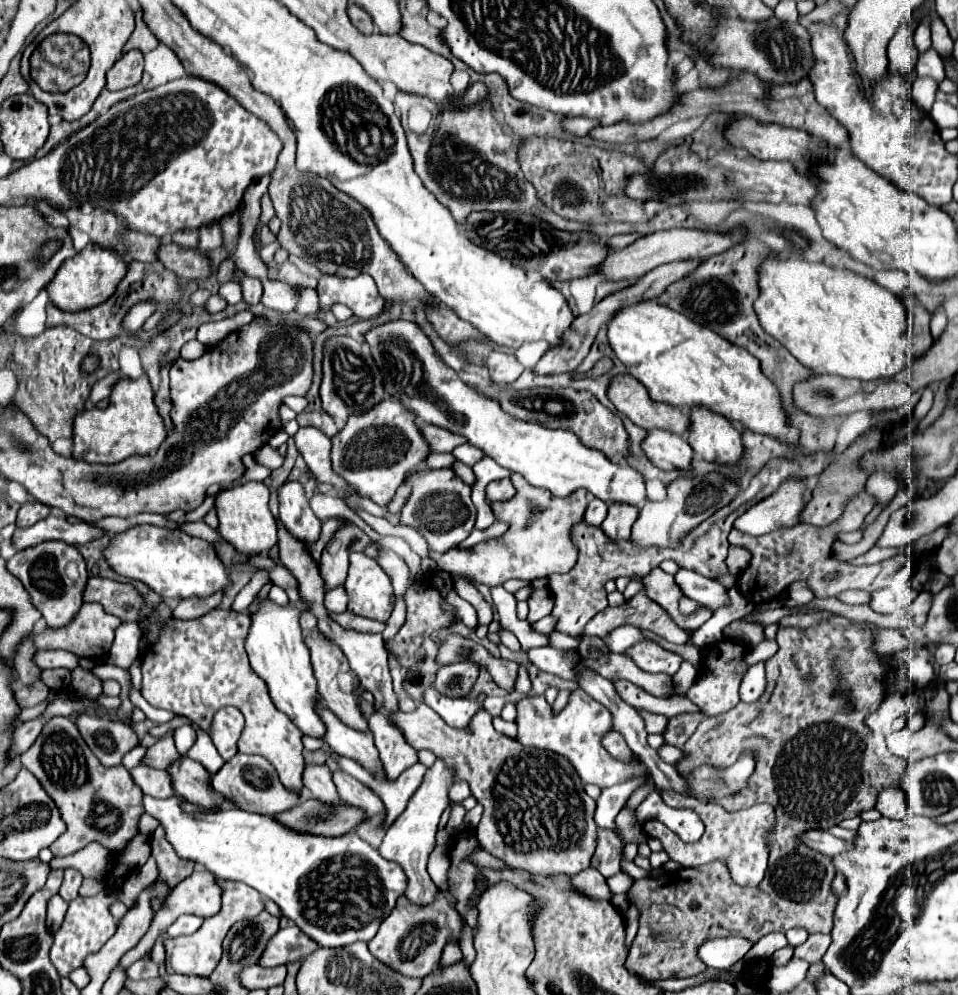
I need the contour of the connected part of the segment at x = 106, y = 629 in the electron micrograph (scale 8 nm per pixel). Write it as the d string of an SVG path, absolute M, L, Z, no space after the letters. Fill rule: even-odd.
M83 603L83 607L77 611L77 617L73 617L69 625L59 627L59 629L47 627L45 631L41 631L39 635L33 637L33 645L37 649L65 649L79 657L103 661L111 649L113 635L119 625L121 625L121 619L105 613L105 609L99 603Z

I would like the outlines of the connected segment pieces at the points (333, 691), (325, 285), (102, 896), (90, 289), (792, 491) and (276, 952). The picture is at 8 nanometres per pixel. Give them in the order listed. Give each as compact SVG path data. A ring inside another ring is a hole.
M313 629L313 633L309 633L305 637L305 643L311 651L311 661L313 661L313 671L315 671L315 679L317 679L317 691L321 695L321 699L325 701L325 705L329 705L329 709L341 719L345 721L349 727L357 729L357 731L367 731L367 719L361 715L359 711L359 695L357 695L357 687L359 687L359 679L353 673L353 669L349 667L349 663L345 661L341 649L337 649L337 645L333 645L319 629Z
M325 275L323 279L319 279L317 293L321 299L321 309L331 309L333 303L345 303L361 319L379 315L385 305L385 299L379 295L377 285L371 281L371 277L365 275L355 279Z
M103 889L95 897L77 897L75 901L69 903L69 911L65 915L65 921L61 929L53 937L53 947L51 947L51 963L57 967L59 975L67 977L73 969L81 967L81 961L89 955L95 953L105 945L105 941L115 933L117 925L115 919L109 913L109 905L117 901L117 891Z
M89 241L87 247L81 249L75 257L63 261L53 281L47 285L47 291L49 291L51 301L63 311L89 309L89 307L95 307L107 301L117 291L117 285L123 281L125 273L127 273L125 255L117 253L111 247L103 247L103 245Z
M789 477L773 495L747 509L735 521L735 529L759 537L783 527L795 527L805 507L805 491L805 479Z
M289 925L285 929L281 929L279 933L275 933L273 939L269 939L257 965L261 965L261 967L287 965L291 961L307 957L315 949L317 949L317 945L313 945L313 941L309 941L309 937L305 937L305 933L301 933L301 929L297 929L297 925Z

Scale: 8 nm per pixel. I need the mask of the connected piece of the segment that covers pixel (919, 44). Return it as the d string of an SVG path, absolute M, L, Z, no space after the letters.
M921 23L915 33L913 33L913 43L917 47L919 53L925 53L931 49L931 33L929 33L929 25L927 23Z

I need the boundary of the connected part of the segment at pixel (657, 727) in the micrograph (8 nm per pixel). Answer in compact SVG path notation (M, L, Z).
M639 711L641 717L645 719L645 725L647 725L647 731L649 733L657 733L657 735L663 735L665 733L665 727L667 727L667 717L663 715L653 715L649 711Z

